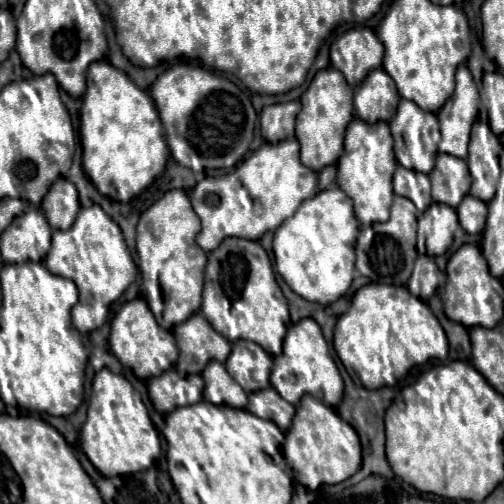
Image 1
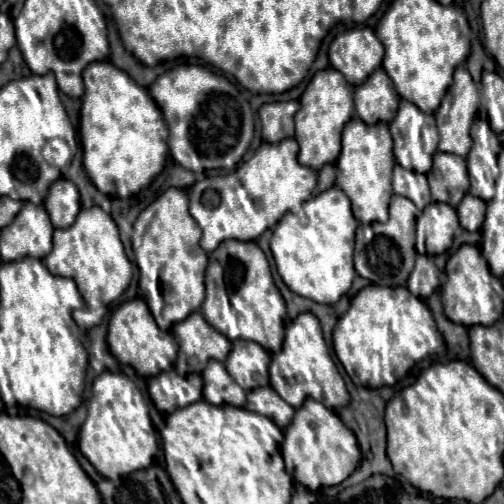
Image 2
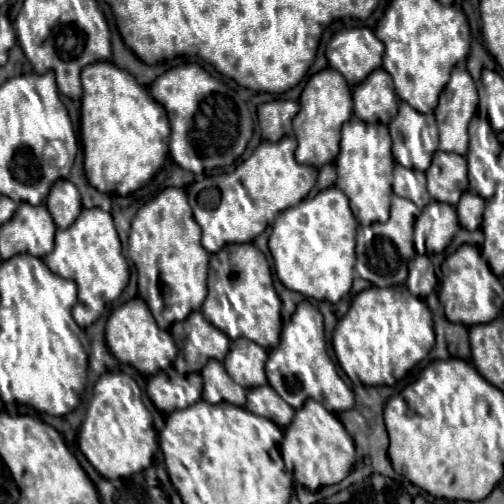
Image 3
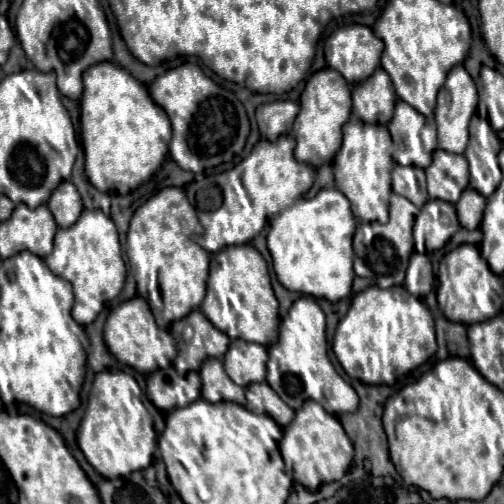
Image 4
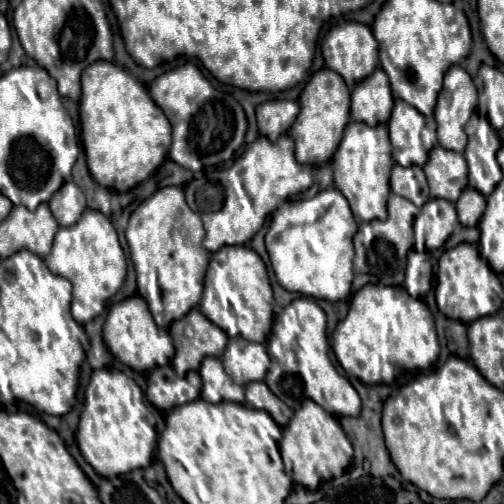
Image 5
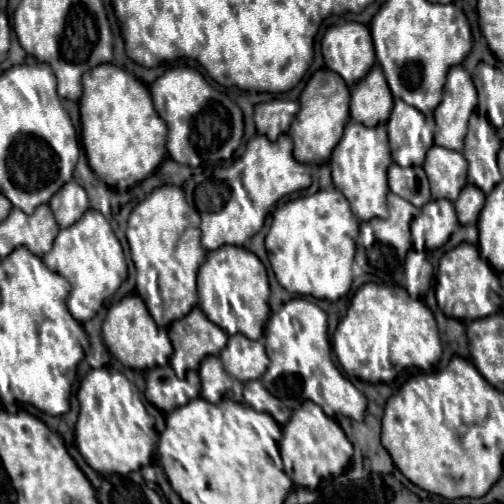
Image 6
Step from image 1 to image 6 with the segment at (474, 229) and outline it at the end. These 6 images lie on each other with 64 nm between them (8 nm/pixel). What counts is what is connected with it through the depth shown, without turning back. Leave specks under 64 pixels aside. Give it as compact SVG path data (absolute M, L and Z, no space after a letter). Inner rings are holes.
M464 186L458 200L454 202L460 224L476 224L482 208L484 208L484 192L476 186Z

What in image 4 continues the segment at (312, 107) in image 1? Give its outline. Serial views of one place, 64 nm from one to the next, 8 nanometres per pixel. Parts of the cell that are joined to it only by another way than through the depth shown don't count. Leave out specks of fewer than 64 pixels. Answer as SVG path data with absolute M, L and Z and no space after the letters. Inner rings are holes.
M324 68L310 76L306 82L304 92L300 94L300 112L294 120L292 134L296 138L296 160L310 164L314 168L320 168L322 164L328 164L334 160L336 152L342 144L342 126L348 122L352 110L352 98L350 98L350 86L340 76L340 72L332 68Z

